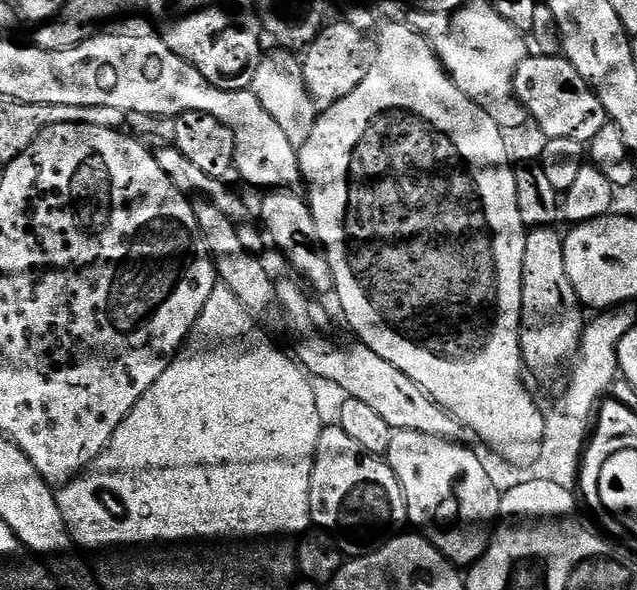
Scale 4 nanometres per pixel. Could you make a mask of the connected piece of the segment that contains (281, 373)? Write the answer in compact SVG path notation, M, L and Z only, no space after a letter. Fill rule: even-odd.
M218 282L211 297L207 297L207 305L201 310L197 324L189 332L189 338L179 354L170 359L164 373L143 393L106 444L105 448L113 451L109 467L101 467L97 475L78 474L56 492L57 504L63 513L63 521L73 535L74 544L85 548L88 543L93 543L94 551L97 543L121 543L121 539L125 539L125 543L137 543L137 539L193 539L193 535L273 535L273 531L294 531L300 536L310 530L311 473L323 426L317 391L313 388L314 380L300 362L293 357L288 359L257 328L253 319L256 318L245 308L243 301L235 297L233 290L227 284Z

